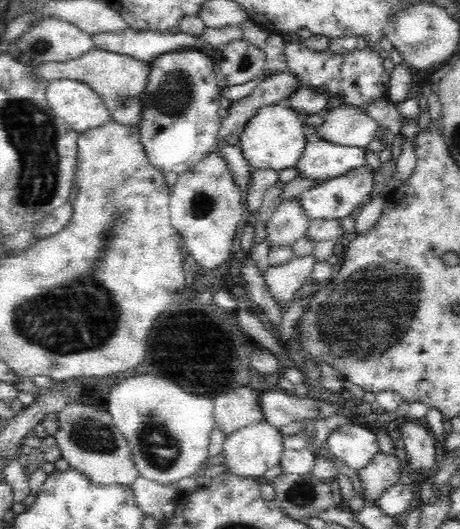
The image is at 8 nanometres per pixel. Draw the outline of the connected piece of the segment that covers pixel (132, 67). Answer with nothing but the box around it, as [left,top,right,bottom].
[32,48,150,126]

